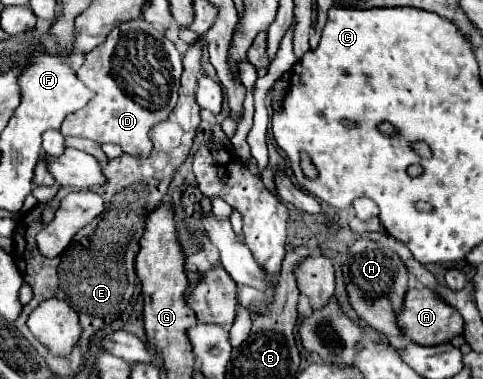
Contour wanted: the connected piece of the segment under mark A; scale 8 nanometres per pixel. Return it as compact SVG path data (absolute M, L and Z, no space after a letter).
M424 287L406 291L402 309L396 311L396 321L398 321L400 331L418 345L440 345L440 343L450 341L452 337L460 335L462 327L464 327L462 317L450 305L446 305L434 291L424 289Z

